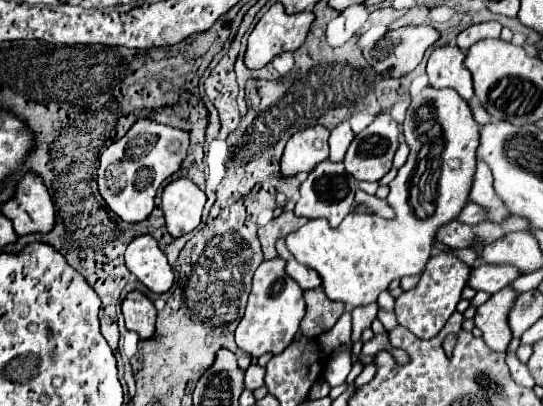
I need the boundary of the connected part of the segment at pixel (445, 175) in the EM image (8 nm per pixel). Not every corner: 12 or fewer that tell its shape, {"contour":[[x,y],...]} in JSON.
{"contour":[[451,88],[407,110],[395,220],[285,236],[325,296],[365,306],[421,274],[469,202],[479,124]]}

